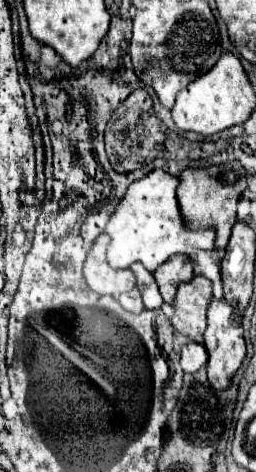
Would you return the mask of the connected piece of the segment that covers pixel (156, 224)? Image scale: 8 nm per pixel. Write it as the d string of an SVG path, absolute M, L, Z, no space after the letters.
M152 170L144 178L130 184L126 196L122 198L120 206L112 214L106 234L110 234L108 246L108 264L114 268L130 268L134 262L142 262L150 272L154 272L160 264L164 264L170 256L182 254L196 262L198 254L216 252L214 240L216 232L212 226L192 230L184 224L180 216L180 206L176 200L176 186L178 178L170 176L164 170Z

